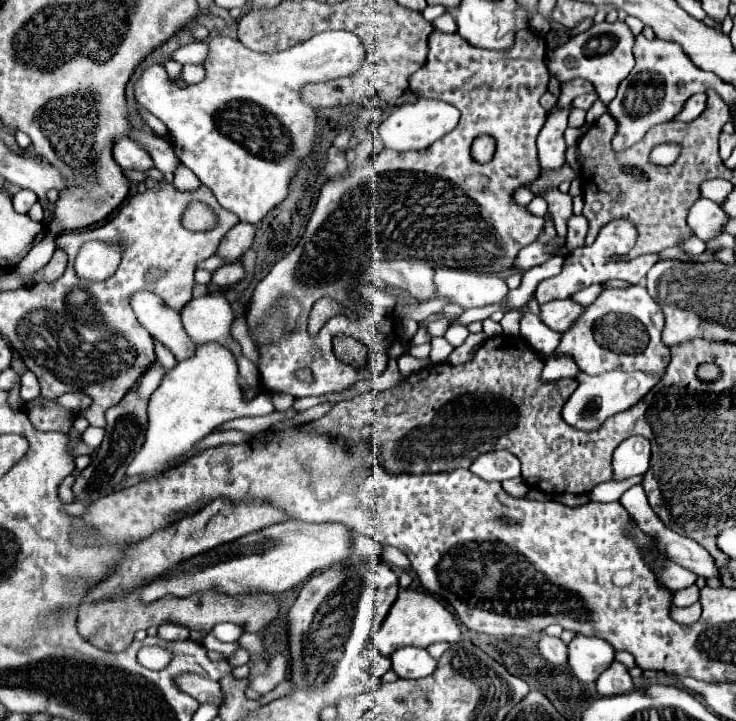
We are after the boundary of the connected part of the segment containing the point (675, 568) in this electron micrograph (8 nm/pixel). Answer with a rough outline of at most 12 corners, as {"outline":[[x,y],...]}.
{"outline":[[670,561],[664,583],[672,591],[694,585],[696,575]]}

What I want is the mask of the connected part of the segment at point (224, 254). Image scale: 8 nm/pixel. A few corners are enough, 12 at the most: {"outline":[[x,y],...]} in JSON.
{"outline":[[236,223],[216,255],[236,261],[254,241],[254,225]]}

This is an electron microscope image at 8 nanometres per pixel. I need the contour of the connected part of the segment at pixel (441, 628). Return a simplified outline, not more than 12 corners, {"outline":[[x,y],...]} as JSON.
{"outline":[[402,589],[376,649],[460,641],[456,617],[432,593]]}

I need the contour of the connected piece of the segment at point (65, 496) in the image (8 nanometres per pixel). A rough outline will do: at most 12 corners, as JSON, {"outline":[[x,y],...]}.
{"outline":[[72,477],[60,483],[60,499],[64,503],[74,503]]}

